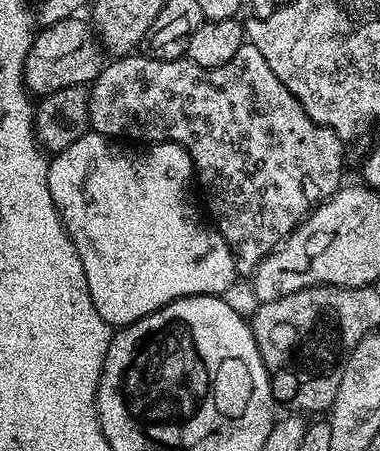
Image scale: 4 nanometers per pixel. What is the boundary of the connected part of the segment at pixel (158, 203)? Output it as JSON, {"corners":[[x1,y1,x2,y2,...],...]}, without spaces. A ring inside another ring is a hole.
{"corners":[[93,130,85,132,83,136,76,138,76,142,72,142,67,148,57,149,57,151,53,153,52,159,50,160,50,170,48,172,48,186,50,193,52,194,52,202,56,206,56,210,62,219,62,227,66,229,66,232,70,235,71,242,76,246,76,250,80,254,80,262,84,262,84,274,88,278,88,294,92,294,92,306,96,306,96,314,100,314,100,318,104,318,104,322,108,322,115,329,125,328,127,324,136,322,140,318,144,318,148,314,152,314,156,310,160,310,166,304,171,304,173,300,179,300,185,296,217,296,219,294,226,294,226,291,228,291,234,284,234,276,236,277,236,265,234,263,234,255,230,252,230,243,228,243,228,241,218,233,218,229,213,223,205,222,206,224,202,224,203,213,200,211,200,208,200,213,198,213,198,208,194,205,193,198,190,197,190,187,192,189,195,187,196,177,194,174,194,163,185,148,181,148,180,145,171,144,169,142,154,142,149,146,139,147,142,149,140,149,138,153,134,153,132,149,125,148,125,146,130,147,125,143,115,142,113,139,101,136,99,132,95,132]]}

